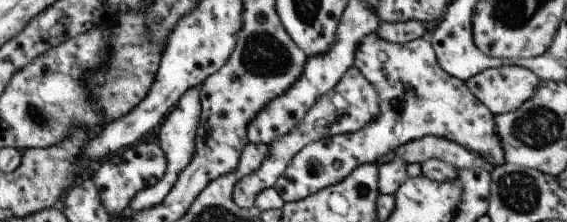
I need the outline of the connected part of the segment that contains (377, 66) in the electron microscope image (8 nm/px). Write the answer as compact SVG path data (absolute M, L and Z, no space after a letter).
M370 32L358 42L357 49L354 50L352 66L364 76L364 79L368 80L378 94L379 114L354 133L333 135L302 147L288 162L286 169L273 185L284 203L305 198L307 195L334 185L343 180L355 167L374 164L380 155L422 136L436 136L450 140L488 160L492 166L500 165L505 161L499 137L495 135L494 116L470 93L461 79L441 69L427 36L400 45L384 41L376 32Z

